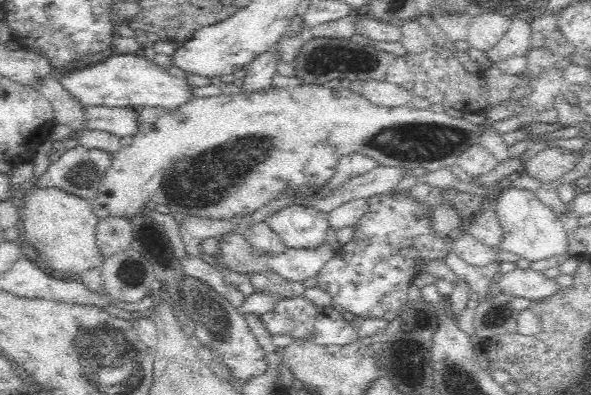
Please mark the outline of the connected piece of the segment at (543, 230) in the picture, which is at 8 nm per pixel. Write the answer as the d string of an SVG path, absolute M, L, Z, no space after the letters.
M506 183L495 199L492 210L496 212L502 230L500 243L492 247L494 253L498 255L508 253L534 262L554 255L562 255L570 244L568 233L562 227L560 217L538 198L535 191Z

